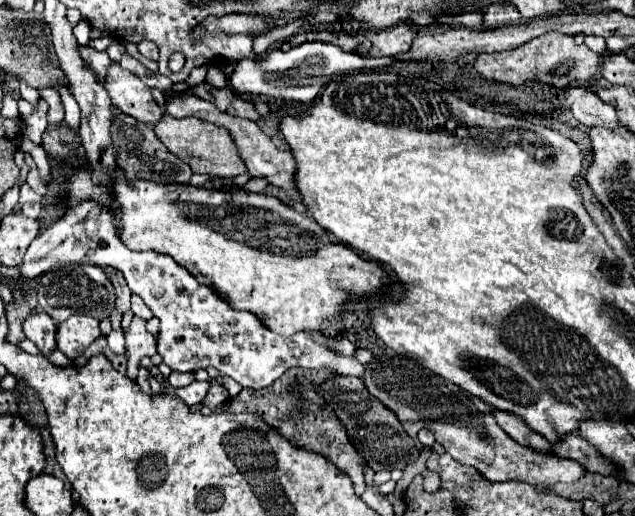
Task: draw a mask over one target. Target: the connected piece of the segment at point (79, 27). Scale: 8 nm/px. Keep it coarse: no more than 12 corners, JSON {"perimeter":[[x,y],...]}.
{"perimeter":[[80,20],[74,26],[78,44],[86,46],[90,40],[90,22]]}

